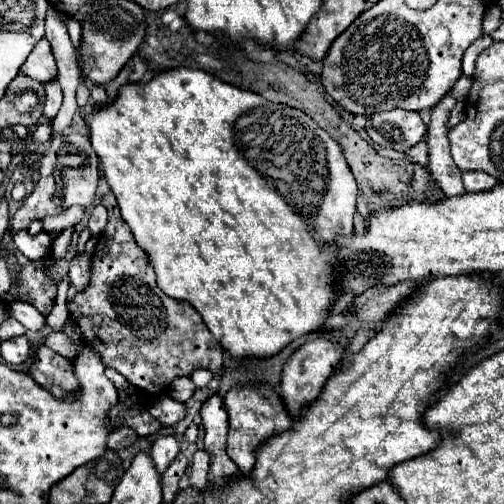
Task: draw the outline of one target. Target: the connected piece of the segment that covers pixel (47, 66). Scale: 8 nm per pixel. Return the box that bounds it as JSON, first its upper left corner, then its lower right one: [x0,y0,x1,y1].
[20,38,58,82]

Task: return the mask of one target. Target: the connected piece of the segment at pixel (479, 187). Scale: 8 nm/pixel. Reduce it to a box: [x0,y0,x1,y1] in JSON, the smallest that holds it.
[462,172,498,192]

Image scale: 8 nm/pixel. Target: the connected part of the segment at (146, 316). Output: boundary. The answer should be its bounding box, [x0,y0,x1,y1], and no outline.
[66,192,224,394]

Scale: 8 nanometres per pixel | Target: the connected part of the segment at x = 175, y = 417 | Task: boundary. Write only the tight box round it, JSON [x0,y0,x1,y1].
[150,396,186,426]

